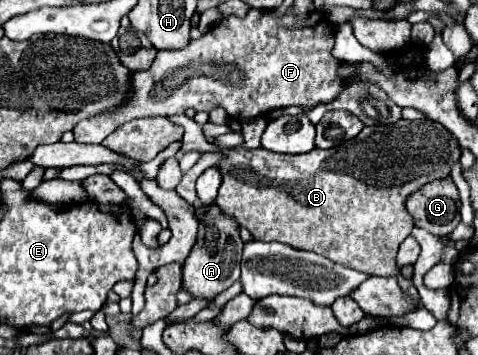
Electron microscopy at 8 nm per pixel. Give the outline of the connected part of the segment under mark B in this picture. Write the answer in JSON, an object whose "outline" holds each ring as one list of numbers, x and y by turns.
{"outline":[[400,120,386,126,366,126,350,142,342,142,334,148,314,148,306,154,276,154,264,148,256,150,226,150,228,158,220,162,222,184,218,190,216,204,238,218,240,226,250,230,256,240,278,240,300,250,312,250,324,258,346,268,374,274,374,276,396,276,404,294,420,302,418,290,412,280,404,280,396,270,396,252,406,236,410,236,414,222,404,202,408,196,418,192,424,184,444,180,450,176,454,164,460,162,462,148,452,132,442,124,422,120]]}

